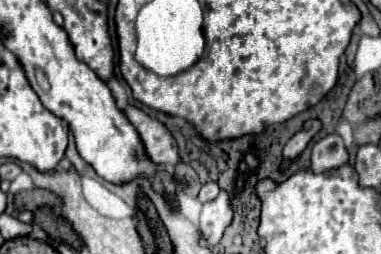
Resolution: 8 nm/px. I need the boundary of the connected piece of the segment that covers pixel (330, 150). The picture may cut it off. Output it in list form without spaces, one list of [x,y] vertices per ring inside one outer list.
[[[336,133],[322,137],[312,147],[312,165],[310,165],[310,169],[316,171],[316,173],[336,169],[336,167],[342,167],[346,163],[348,163],[348,151],[344,147],[342,137],[336,135]]]

